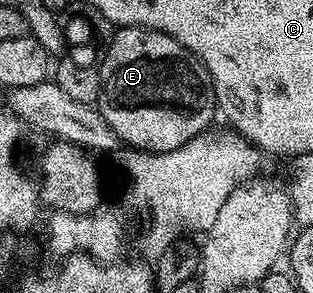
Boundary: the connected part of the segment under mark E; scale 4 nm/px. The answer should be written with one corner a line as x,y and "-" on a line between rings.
120,27
114,38
105,45
103,64
98,65
101,78
99,113
113,128
113,134
128,149
140,152
168,152
185,146
194,136
208,131
211,119
217,116
215,87
206,68
182,48
171,36
154,32
152,28

